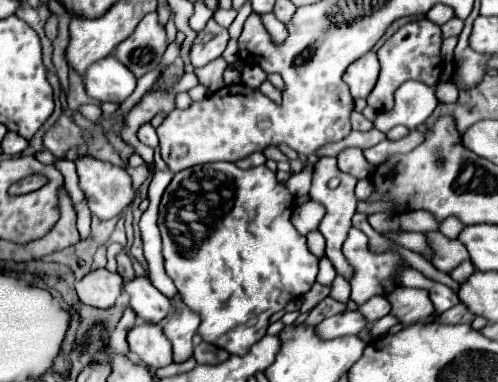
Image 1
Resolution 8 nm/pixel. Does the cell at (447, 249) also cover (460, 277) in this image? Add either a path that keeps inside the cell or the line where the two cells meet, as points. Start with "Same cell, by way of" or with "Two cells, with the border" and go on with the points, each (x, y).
Two cells, with the border (449, 273), (452, 272), (454, 268), (457, 268), (462, 262), (465, 262), (469, 259)

